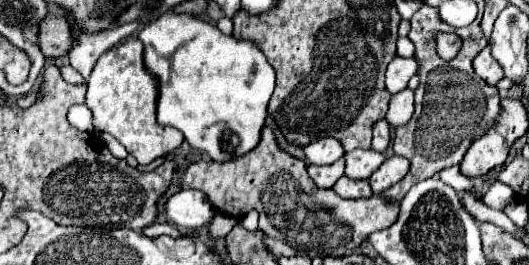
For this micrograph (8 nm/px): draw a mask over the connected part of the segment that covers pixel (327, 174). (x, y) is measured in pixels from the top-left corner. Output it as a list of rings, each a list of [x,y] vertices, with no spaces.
[[[344,158],[336,160],[334,164],[328,164],[328,166],[310,164],[308,174],[318,188],[332,188],[336,184],[336,180],[344,174]]]

